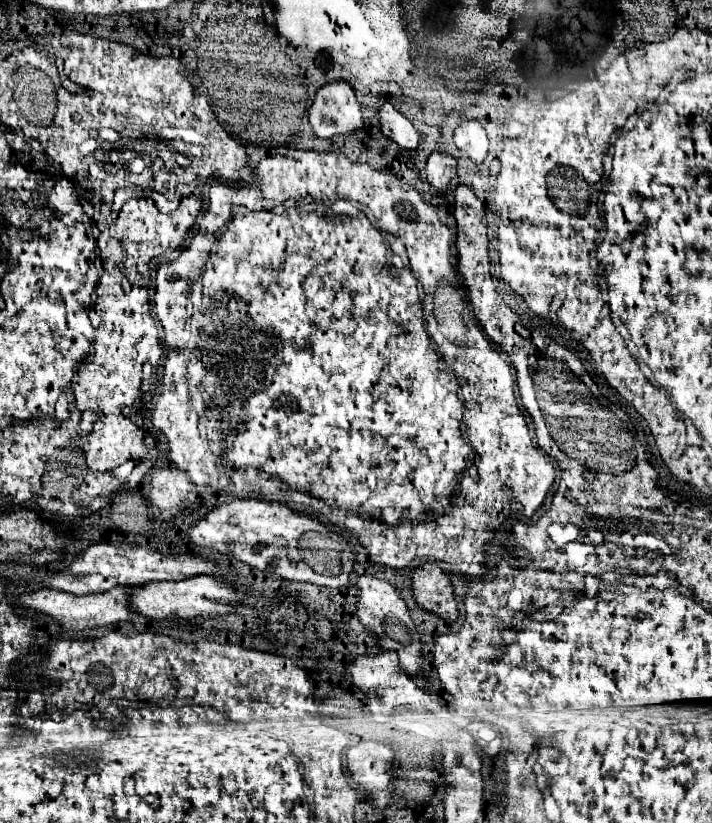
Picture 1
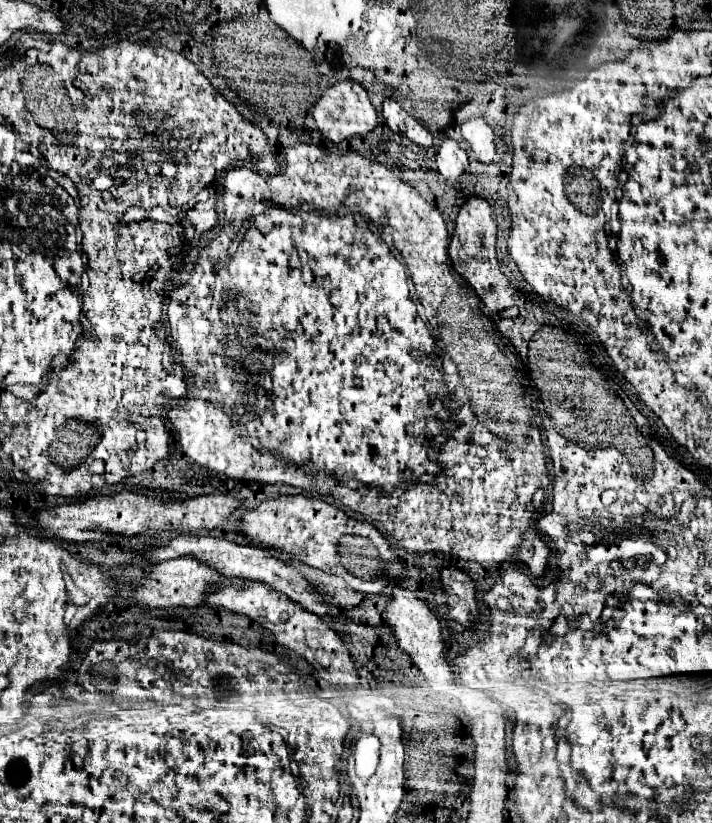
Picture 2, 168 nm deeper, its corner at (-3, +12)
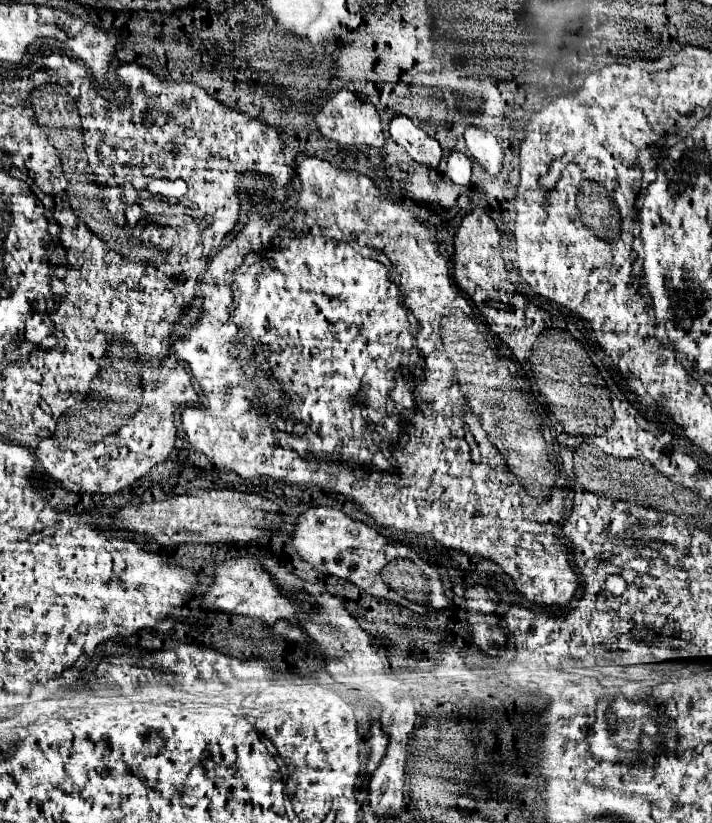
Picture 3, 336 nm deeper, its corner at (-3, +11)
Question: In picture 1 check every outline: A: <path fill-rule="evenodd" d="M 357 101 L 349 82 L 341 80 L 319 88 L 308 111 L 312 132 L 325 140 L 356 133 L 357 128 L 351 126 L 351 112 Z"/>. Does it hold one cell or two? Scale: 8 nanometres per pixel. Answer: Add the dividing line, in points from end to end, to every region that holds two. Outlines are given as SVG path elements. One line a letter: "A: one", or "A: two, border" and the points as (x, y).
A: one

